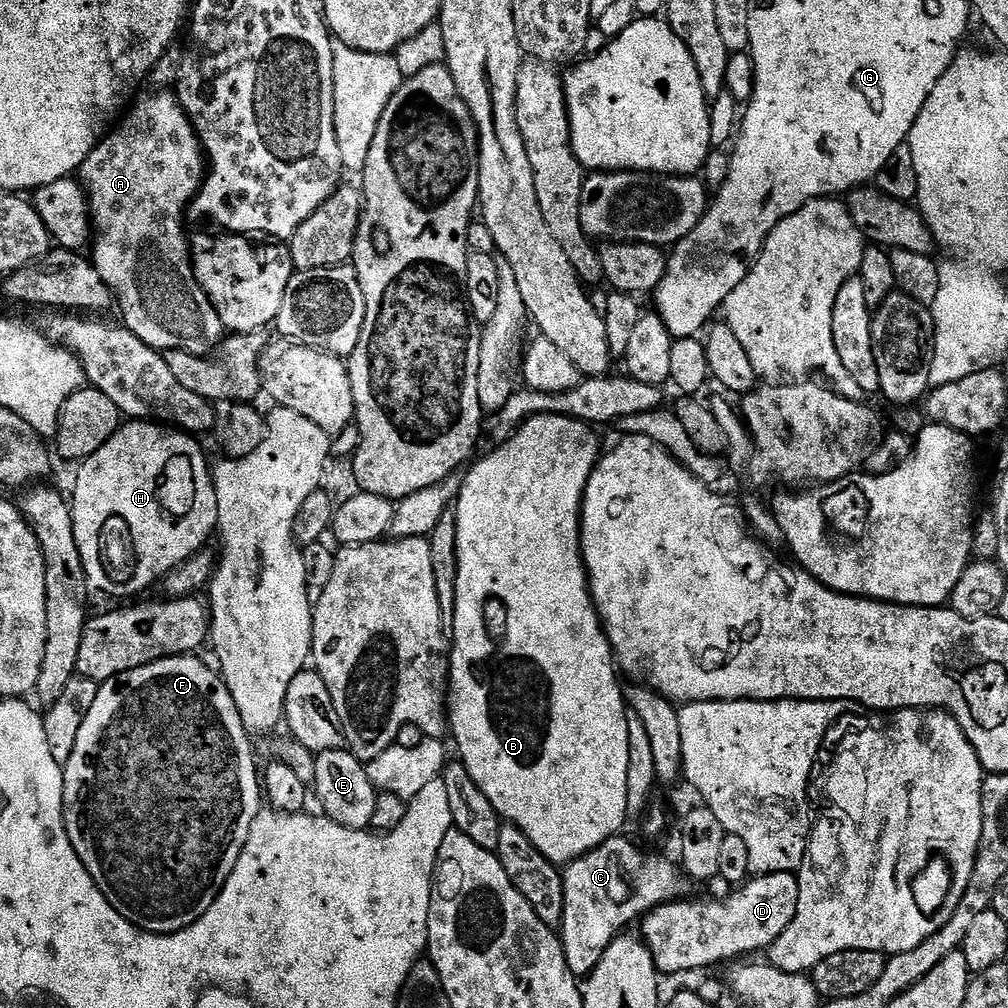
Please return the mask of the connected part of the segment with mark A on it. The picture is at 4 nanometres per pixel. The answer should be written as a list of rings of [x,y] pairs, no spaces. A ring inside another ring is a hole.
[[[175,91],[150,92],[149,96],[141,95],[127,109],[123,119],[101,139],[80,167],[78,176],[88,198],[95,232],[90,259],[98,274],[102,274],[102,282],[106,282],[118,301],[118,308],[120,304],[123,327],[161,353],[180,350],[207,357],[216,352],[226,336],[226,329],[194,274],[190,236],[184,233],[184,212],[186,216],[204,182],[206,157]]]

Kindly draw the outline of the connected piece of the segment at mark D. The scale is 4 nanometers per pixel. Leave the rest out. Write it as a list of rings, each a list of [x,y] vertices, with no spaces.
[[[795,872],[756,876],[729,892],[732,893],[725,900],[681,898],[659,904],[643,917],[642,939],[654,958],[657,972],[696,972],[723,960],[751,957],[751,952],[763,953],[798,914],[800,882]]]

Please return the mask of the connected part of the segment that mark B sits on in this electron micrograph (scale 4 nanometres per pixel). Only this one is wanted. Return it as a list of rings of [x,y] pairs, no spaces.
[[[530,416],[509,440],[496,446],[489,456],[482,457],[480,461],[477,459],[464,472],[464,485],[454,501],[458,526],[458,582],[454,622],[450,629],[446,693],[450,736],[456,739],[456,748],[460,751],[459,763],[470,770],[470,778],[474,778],[474,782],[478,782],[478,790],[490,798],[490,806],[494,806],[501,821],[518,826],[518,830],[522,830],[522,834],[526,834],[526,838],[538,846],[540,853],[557,866],[571,864],[579,856],[584,856],[617,835],[623,829],[620,827],[624,819],[630,816],[626,802],[626,774],[630,770],[630,730],[626,726],[629,709],[624,700],[618,661],[608,640],[606,625],[592,600],[590,572],[584,567],[582,551],[584,491],[592,481],[592,472],[602,455],[602,448],[592,432],[595,431],[583,420],[572,420],[568,416]]]

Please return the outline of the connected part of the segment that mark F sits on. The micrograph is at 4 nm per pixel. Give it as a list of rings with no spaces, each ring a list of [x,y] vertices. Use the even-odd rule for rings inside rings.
[[[196,654],[167,656],[165,660],[123,672],[113,680],[103,681],[98,690],[98,698],[94,698],[94,706],[90,706],[90,714],[86,714],[86,722],[82,722],[82,730],[78,730],[74,754],[70,754],[67,764],[63,765],[64,825],[82,866],[86,866],[90,878],[94,878],[98,890],[102,890],[110,906],[114,906],[122,918],[147,932],[177,932],[198,922],[198,918],[210,910],[226,878],[230,878],[230,870],[234,870],[246,846],[254,818],[259,816],[262,807],[262,780],[258,775],[258,764],[256,768],[252,744],[248,741],[251,740],[250,733],[244,729],[238,706],[234,706],[234,698],[224,677],[211,663],[203,664],[198,657]]]

